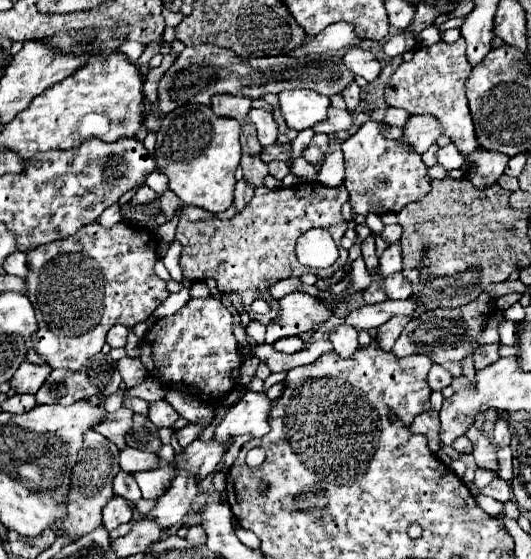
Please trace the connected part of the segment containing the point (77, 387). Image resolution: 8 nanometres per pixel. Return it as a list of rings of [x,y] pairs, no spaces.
[[[95,354],[91,360],[85,362],[85,366],[77,372],[69,372],[69,370],[53,370],[45,384],[39,388],[39,392],[35,394],[37,404],[73,404],[75,400],[81,398],[91,398],[95,394],[105,394],[111,396],[119,390],[121,386],[121,376],[117,370],[117,362],[109,356],[109,354]]]

